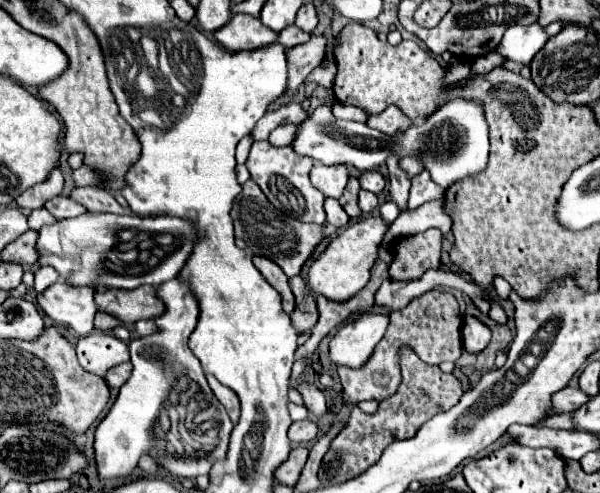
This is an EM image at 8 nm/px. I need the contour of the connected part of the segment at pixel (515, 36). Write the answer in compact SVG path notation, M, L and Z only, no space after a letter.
M513 23L507 29L507 33L505 33L503 41L499 43L497 51L509 61L529 65L531 59L547 43L547 39L549 39L549 35L545 33L543 27L539 27L539 23L533 23L533 25Z

